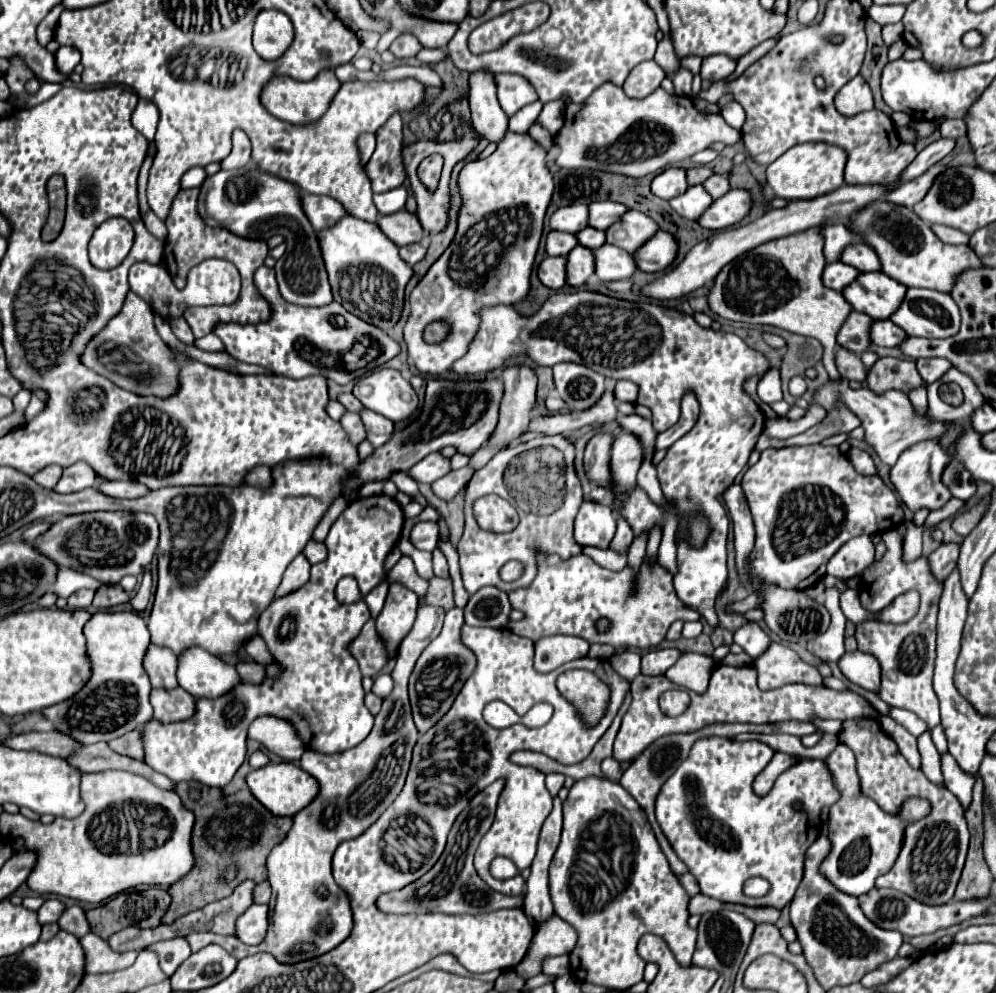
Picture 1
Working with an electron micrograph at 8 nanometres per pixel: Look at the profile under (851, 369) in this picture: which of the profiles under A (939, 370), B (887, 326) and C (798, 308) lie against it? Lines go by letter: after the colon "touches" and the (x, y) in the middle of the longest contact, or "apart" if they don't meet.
A: apart
B: apart
C: touches (834, 362)

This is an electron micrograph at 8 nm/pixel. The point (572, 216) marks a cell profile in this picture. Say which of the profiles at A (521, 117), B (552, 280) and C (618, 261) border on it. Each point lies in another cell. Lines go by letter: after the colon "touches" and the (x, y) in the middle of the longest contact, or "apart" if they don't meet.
A: apart
B: apart
C: apart

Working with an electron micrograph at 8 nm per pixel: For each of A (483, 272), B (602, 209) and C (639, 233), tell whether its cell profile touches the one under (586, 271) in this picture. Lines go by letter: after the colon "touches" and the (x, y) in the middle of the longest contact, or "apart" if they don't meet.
A: apart
B: apart
C: apart

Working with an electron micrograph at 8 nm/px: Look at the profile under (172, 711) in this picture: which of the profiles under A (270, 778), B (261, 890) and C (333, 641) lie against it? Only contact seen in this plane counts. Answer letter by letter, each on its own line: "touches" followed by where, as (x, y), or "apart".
A: apart
B: apart
C: touches (178, 721)

